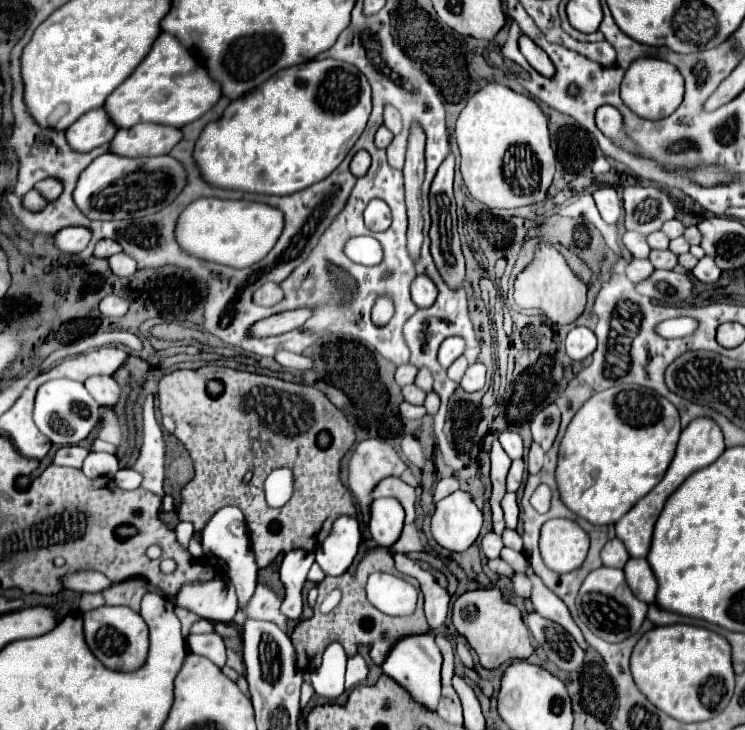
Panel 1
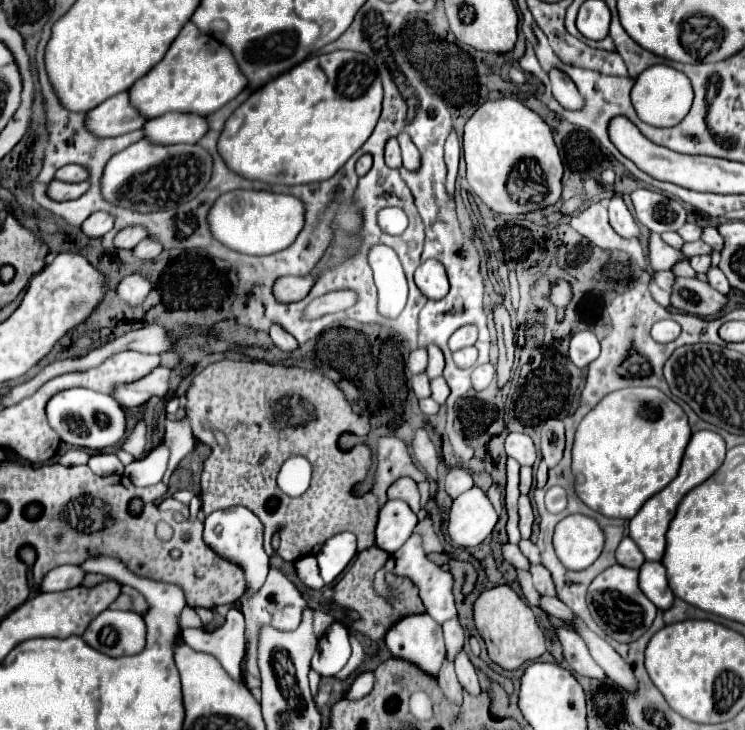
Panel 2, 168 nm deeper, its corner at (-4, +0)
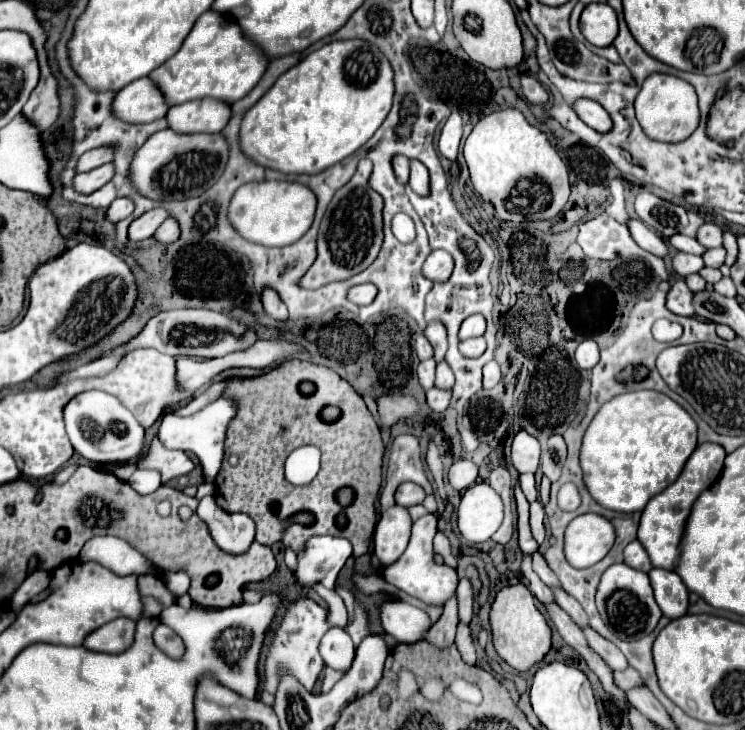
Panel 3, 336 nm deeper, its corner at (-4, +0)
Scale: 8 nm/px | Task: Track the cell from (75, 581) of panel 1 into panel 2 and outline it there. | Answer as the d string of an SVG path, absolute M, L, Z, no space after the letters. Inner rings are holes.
M57 566L41 582L39 592L59 592L81 584L85 572L79 566Z

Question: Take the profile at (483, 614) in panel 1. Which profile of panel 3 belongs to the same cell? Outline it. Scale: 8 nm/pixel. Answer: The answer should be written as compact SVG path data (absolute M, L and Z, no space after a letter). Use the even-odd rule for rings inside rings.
M525 584L505 586L497 592L491 604L489 624L493 632L493 646L499 658L505 660L517 672L527 672L533 664L541 662L551 650L551 628L547 626L545 616L537 610L535 596L527 590Z

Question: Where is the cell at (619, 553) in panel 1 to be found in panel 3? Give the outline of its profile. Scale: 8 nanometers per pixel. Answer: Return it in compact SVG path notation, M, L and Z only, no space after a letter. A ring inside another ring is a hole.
M633 540L633 542L629 542L629 544L625 546L623 558L625 558L625 564L627 564L627 566L633 566L633 568L637 568L637 570L641 570L641 572L649 572L649 570L653 568L653 566L651 566L651 560L649 560L649 556L647 556L647 552L645 552L645 548L641 546L639 540Z

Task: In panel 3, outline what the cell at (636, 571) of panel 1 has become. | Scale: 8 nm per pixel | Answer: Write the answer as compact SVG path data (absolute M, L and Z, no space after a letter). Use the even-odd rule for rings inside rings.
M651 568L647 576L651 580L657 604L663 610L663 614L667 618L683 616L689 606L689 594L681 578L675 572L663 568Z

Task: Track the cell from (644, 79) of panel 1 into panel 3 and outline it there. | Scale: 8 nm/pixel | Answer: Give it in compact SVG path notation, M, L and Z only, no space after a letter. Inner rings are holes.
M651 74L645 78L637 98L635 98L635 112L641 128L645 134L659 142L681 142L685 140L699 122L699 108L697 108L697 94L695 88L671 74Z

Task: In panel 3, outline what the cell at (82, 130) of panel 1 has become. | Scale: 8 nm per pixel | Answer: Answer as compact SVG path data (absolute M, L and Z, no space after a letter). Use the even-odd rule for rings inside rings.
M141 78L127 84L115 94L111 104L111 112L121 122L129 124L153 122L157 118L163 118L167 110L169 106L165 104L163 94L159 94L157 86L149 78Z

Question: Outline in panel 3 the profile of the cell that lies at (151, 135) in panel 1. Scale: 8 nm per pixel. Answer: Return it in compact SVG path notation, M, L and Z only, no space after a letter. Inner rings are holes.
M185 102L181 106L171 106L167 112L167 124L177 134L215 134L221 132L229 122L231 108L223 102Z

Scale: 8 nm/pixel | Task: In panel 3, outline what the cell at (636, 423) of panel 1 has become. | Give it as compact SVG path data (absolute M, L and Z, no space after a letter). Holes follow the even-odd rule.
M639 390L639 392L625 392L621 396L611 398L605 402L595 418L591 420L581 446L581 470L583 482L591 494L591 498L607 510L633 514L645 508L649 498L665 490L673 484L683 470L687 458L697 446L697 424L695 420L669 396L657 390Z

